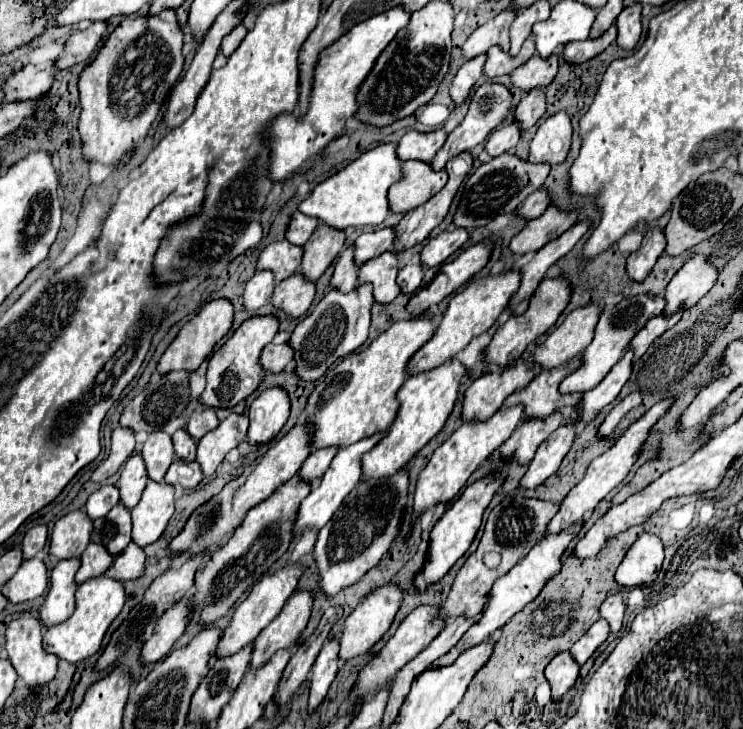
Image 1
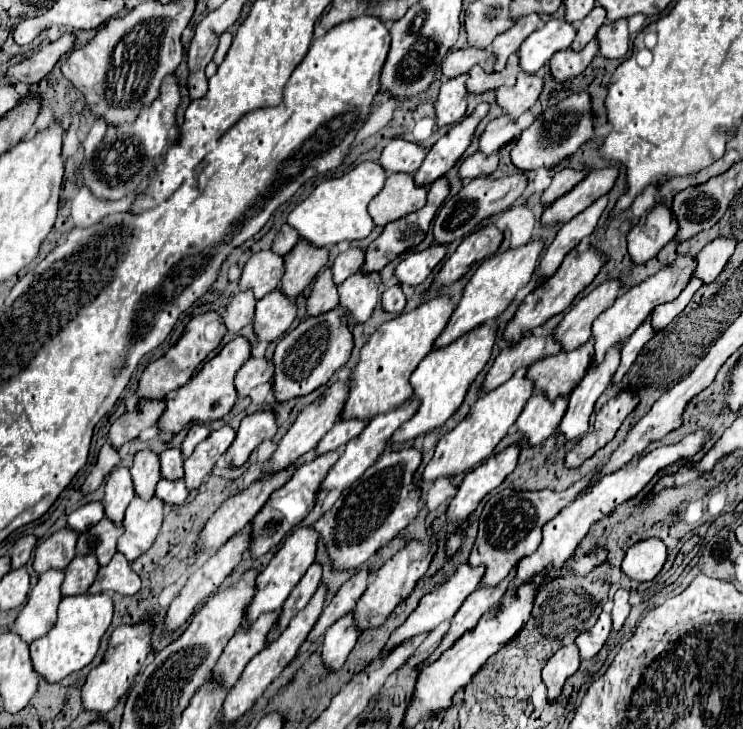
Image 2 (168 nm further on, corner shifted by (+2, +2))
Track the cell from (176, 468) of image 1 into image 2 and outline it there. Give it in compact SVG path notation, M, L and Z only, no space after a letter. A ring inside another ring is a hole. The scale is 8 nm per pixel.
M162 478L158 482L158 486L156 486L156 494L154 496L160 498L162 502L166 502L168 506L180 506L180 504L184 504L184 500L188 496L188 490L186 490L182 480L178 480L178 482L166 482Z

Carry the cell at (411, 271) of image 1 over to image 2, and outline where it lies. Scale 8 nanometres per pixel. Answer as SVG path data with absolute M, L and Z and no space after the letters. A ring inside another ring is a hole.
M400 286L388 288L388 290L382 294L380 304L382 304L382 308L384 308L386 312L400 314L400 312L404 310L404 306L406 306L406 298L404 298L404 294L402 294L402 288L400 288Z

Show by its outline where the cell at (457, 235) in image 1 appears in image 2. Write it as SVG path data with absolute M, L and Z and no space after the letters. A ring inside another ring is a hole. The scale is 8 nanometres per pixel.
M430 246L422 252L414 252L410 256L406 256L396 268L394 268L394 276L398 280L400 286L418 286L422 284L432 270L436 268L436 264L444 258L446 254L446 246Z

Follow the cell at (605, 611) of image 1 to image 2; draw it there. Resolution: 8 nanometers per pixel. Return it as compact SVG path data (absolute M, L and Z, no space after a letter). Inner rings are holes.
M618 590L614 596L614 608L612 608L612 620L614 620L614 630L620 630L624 620L630 614L630 604L628 604L628 590Z

